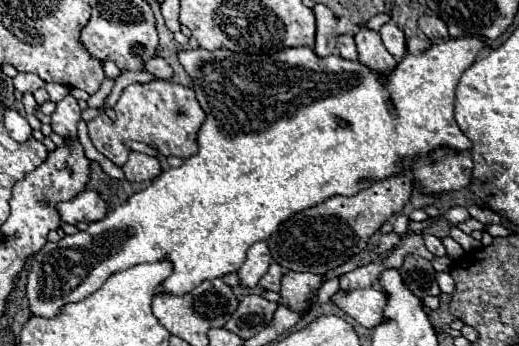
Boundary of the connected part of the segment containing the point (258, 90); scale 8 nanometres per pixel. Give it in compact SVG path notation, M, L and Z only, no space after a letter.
M466 36L466 38L448 38L448 40L438 40L432 42L424 52L420 54L406 54L398 66L388 72L388 74L378 74L372 72L370 68L366 68L362 62L358 60L346 60L338 54L320 58L312 48L308 46L298 46L298 48L284 48L280 52L274 52L272 56L262 54L262 56L254 56L254 54L242 54L242 52L230 52L230 50L204 50L204 48L196 48L196 50L180 50L176 56L182 64L182 68L188 72L188 76L194 82L194 92L196 92L196 100L200 102L202 110L206 112L206 122L202 124L200 132L198 132L198 154L190 156L184 160L184 164L180 168L168 168L164 170L158 180L142 190L136 192L134 196L130 196L124 204L120 204L118 208L114 208L112 212L108 212L102 220L98 222L90 222L90 232L76 232L72 236L64 236L60 242L46 242L46 246L34 254L32 260L32 268L28 272L28 302L30 302L30 312L36 316L46 316L52 318L54 314L58 314L58 310L68 304L68 302L78 302L84 300L86 296L90 296L92 292L96 292L110 274L126 270L130 266L142 264L142 262L156 262L162 260L164 256L168 256L174 264L174 272L164 280L164 292L170 294L186 294L192 288L196 288L202 280L212 280L212 278L220 278L226 276L230 272L236 272L242 262L246 260L246 252L248 248L258 242L258 240L266 240L270 238L278 226L282 222L286 222L290 216L294 216L296 212L302 212L306 208L312 208L316 204L320 204L322 200L328 200L330 196L342 194L342 196L356 196L358 188L362 188L362 184L374 184L374 180L386 180L390 176L400 176L406 172L398 172L398 160L402 160L402 156L426 156L426 152L430 152L430 148L438 148L438 144L446 144L446 148L458 148L458 152L470 150L472 144L470 140L462 134L462 130L458 128L456 120L454 120L454 90L456 84L460 82L460 76L464 74L466 68L470 68L476 58L480 56L480 52L486 50L486 44L482 38L476 36Z

